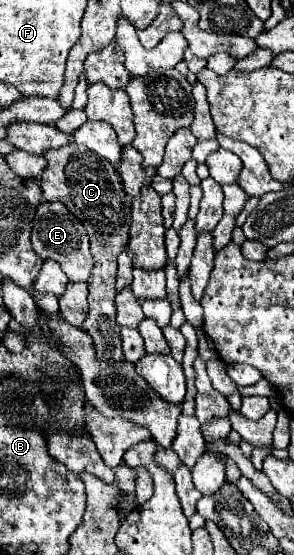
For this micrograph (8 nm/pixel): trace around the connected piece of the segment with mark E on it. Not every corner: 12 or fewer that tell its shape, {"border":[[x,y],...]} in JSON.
{"border":[[43,201],[33,251],[61,265],[71,281],[93,269],[89,237],[63,203]]}

